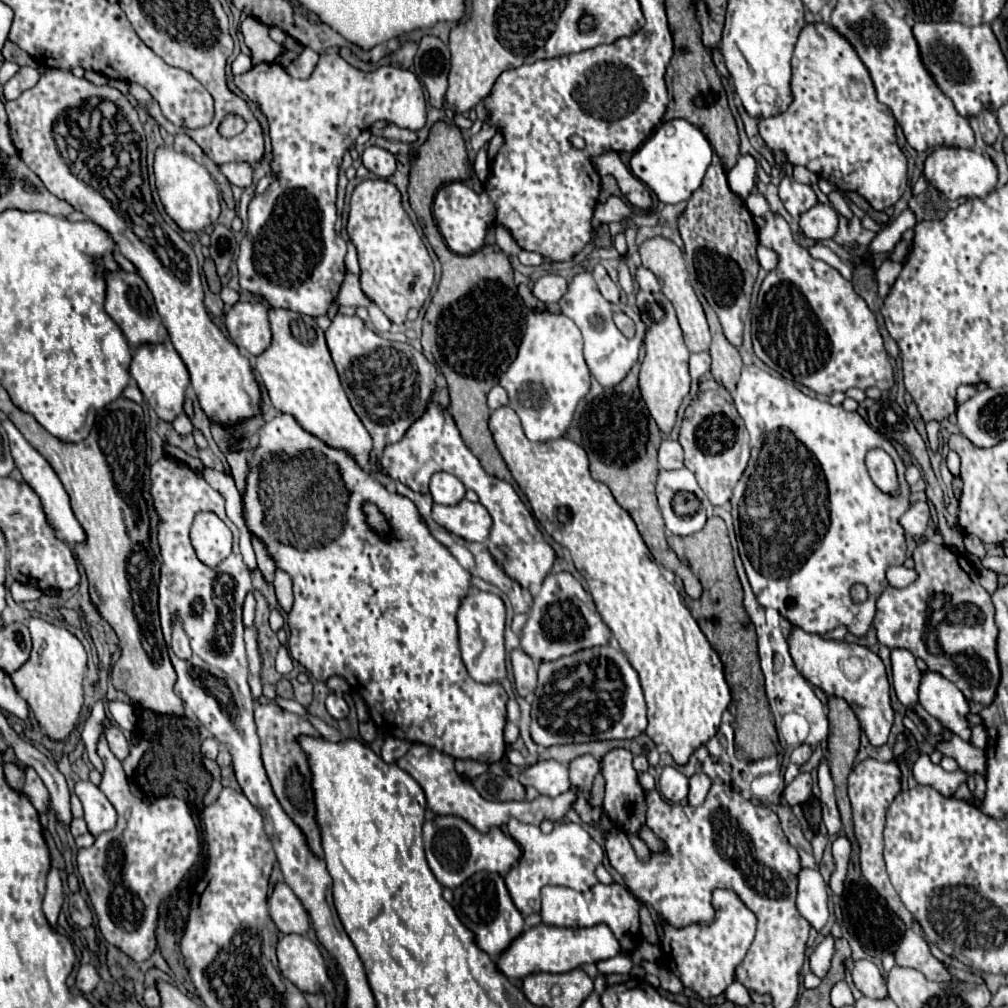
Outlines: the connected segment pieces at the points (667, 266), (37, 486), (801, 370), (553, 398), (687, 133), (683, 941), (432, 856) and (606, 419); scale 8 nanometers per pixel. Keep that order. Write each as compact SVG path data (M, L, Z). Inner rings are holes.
M650 237L640 245L640 257L642 257L642 265L646 269L650 269L658 277L658 281L662 285L662 293L672 301L672 305L676 309L676 315L678 315L678 321L680 321L680 327L682 327L682 333L684 333L684 341L686 341L688 351L690 353L708 351L708 347L710 347L710 331L708 331L707 319L704 317L704 309L700 305L700 301L698 301L698 297L696 297L696 293L694 293L694 289L690 285L682 249L676 247L670 239Z
M4 417L2 425L4 425L6 433L8 433L8 441L10 441L10 451L12 451L14 463L16 463L16 467L20 469L24 481L26 481L26 483L32 487L32 491L40 497L42 509L44 509L44 513L46 513L46 519L48 519L48 523L50 523L50 527L52 527L56 539L68 543L70 547L76 545L76 543L84 543L84 541L86 541L86 533L84 533L84 529L80 527L78 519L74 517L74 511L72 511L72 507L70 507L68 493L66 493L62 481L58 479L56 471L54 471L54 469L50 467L50 463L26 441L26 437L20 433L20 429L18 429L8 417Z
M750 193L746 207L764 219L760 243L778 253L778 267L762 281L756 315L752 317L754 353L786 381L804 385L818 395L832 395L858 387L890 389L894 385L892 365L878 333L876 317L860 295L834 267L814 259L794 243L788 223L774 215L760 193Z
M530 313L518 355L502 375L500 385L508 391L510 407L522 419L524 433L530 441L564 437L578 403L590 391L590 369L582 357L582 335L576 323L562 313Z
M674 119L660 125L632 155L632 173L646 183L662 203L680 203L690 199L690 195L700 189L702 179L712 161L712 147L706 135L684 119Z
M726 889L712 891L712 907L716 911L712 923L694 923L682 929L672 927L670 923L662 921L662 943L660 949L664 967L672 971L684 987L696 991L700 997L718 997L724 989L734 981L734 967L744 959L754 933L756 933L756 919L754 913Z
M454 815L434 817L432 821L426 821L424 851L434 877L442 887L448 887L448 889L456 889L470 875L478 871L492 871L504 877L510 871L510 867L520 859L518 843L506 837L500 829L492 829L490 833L484 835L484 833L478 833L468 821Z
M636 363L630 369L630 373L624 377L624 381L618 383L618 387L612 387L602 397L594 399L592 405L582 413L578 421L582 431L582 447L590 457L592 477L610 487L618 505L626 509L628 515L638 525L638 531L644 543L648 545L650 553L654 555L654 559L666 565L684 581L684 589L692 599L700 599L702 585L698 577L686 565L682 565L676 553L668 547L662 513L658 511L658 503L654 499L654 479L658 477L656 453L662 437L660 437L660 429L656 427L654 419L650 417L638 393L638 369L640 365Z

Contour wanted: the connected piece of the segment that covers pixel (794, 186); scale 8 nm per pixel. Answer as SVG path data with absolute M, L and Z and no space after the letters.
M784 177L780 181L778 191L780 191L780 199L782 199L786 211L794 219L798 219L802 213L806 213L808 209L812 209L818 203L816 193L812 191L812 187L804 185L804 183L798 183L792 177Z

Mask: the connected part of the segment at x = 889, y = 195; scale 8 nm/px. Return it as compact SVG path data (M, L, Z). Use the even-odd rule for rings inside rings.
M826 23L806 25L798 35L798 43L792 55L790 87L792 87L792 103L788 105L788 109L772 117L758 119L758 131L766 141L766 145L772 151L784 151L792 165L808 167L812 173L818 173L822 179L834 183L840 191L850 189L860 193L874 209L892 207L892 203L896 203L898 197L908 187L906 157L896 143L896 133L894 133L896 119L886 105L878 103L872 79L866 67L862 67L858 55L854 55L850 43L846 43L846 39L842 39L836 31L830 31ZM852 81L864 85L864 93L858 99L850 95Z

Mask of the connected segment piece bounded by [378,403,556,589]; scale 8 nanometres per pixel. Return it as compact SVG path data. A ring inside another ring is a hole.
M430 403L430 411L410 431L406 431L404 439L400 443L394 443L386 447L382 453L382 459L378 461L382 471L390 475L394 481L400 481L408 485L416 493L428 493L428 481L432 473L446 471L458 477L468 489L476 491L480 497L480 503L486 507L486 511L492 517L492 529L490 537L486 541L486 547L494 561L504 569L504 573L514 579L522 589L530 589L532 585L540 587L544 577L552 571L552 565L556 561L556 553L550 543L546 543L544 535L540 533L532 513L524 505L514 487L506 481L500 481L498 477L488 475L480 461L472 455L472 451L464 445L454 419L448 411L444 411L440 405Z

